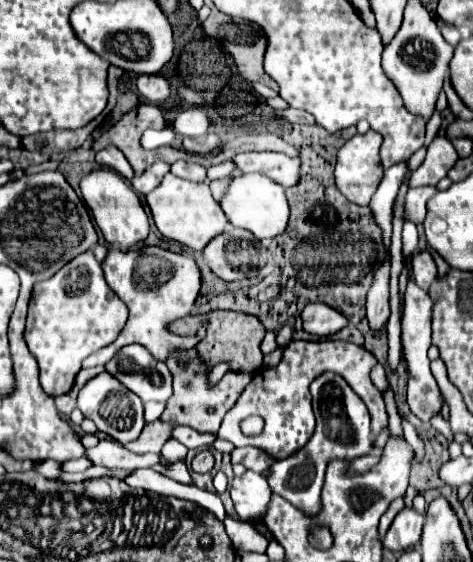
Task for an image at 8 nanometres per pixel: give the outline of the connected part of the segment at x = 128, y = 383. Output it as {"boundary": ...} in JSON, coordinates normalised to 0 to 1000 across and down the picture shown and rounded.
{"boundary":[[[300,614],[258,617],[220,657],[241,667],[262,689],[288,699],[304,717],[351,717],[364,703],[364,667],[351,646],[326,639]]]}

